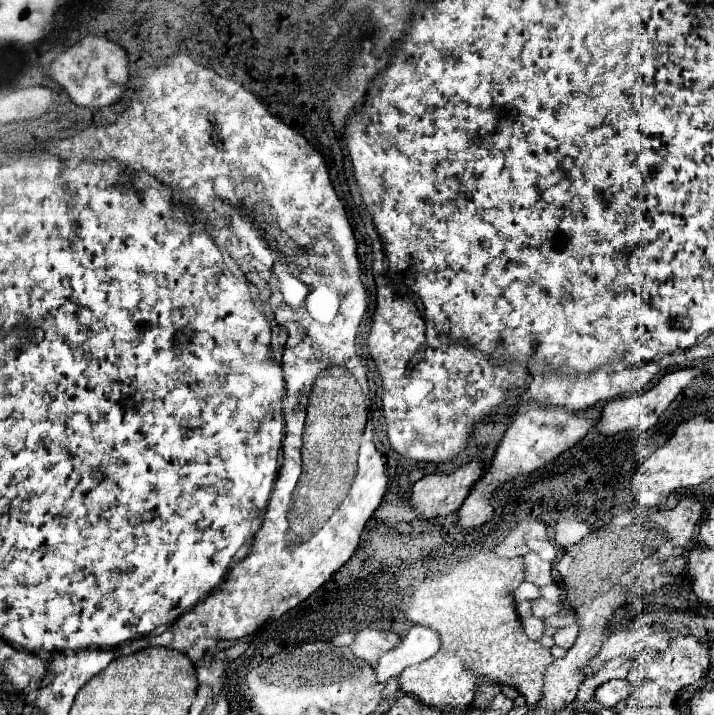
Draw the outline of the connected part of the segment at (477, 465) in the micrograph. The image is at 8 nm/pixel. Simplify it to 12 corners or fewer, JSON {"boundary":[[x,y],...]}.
{"boundary":[[473,460],[453,474],[427,474],[411,488],[419,518],[461,508],[483,474]]}

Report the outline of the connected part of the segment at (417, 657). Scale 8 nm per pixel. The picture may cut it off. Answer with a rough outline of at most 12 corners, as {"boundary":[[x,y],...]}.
{"boundary":[[415,624],[395,650],[373,666],[377,680],[437,654],[435,630]]}

